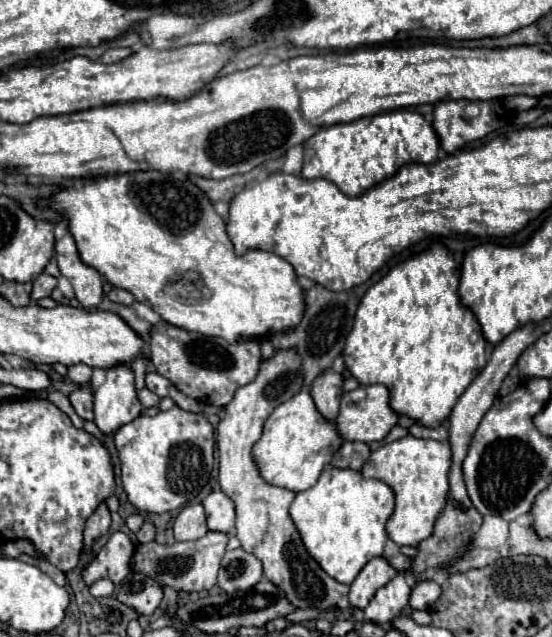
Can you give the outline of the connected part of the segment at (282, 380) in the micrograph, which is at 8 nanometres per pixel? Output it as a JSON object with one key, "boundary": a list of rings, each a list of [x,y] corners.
{"boundary":[[[297,348],[277,350],[271,358],[261,362],[259,374],[253,382],[237,388],[233,400],[219,414],[217,426],[217,448],[219,448],[219,484],[221,490],[235,502],[237,510],[237,538],[241,548],[255,554],[263,562],[263,574],[273,584],[285,590],[287,598],[297,608],[317,608],[325,610],[337,606],[341,610],[351,608],[349,604],[349,586],[337,582],[321,570],[321,566],[305,550],[299,530],[295,528],[289,504],[295,498],[293,490],[271,486],[263,480],[255,458],[253,448],[261,438],[263,424],[269,414],[289,398],[293,398],[303,388],[303,358]]]}

